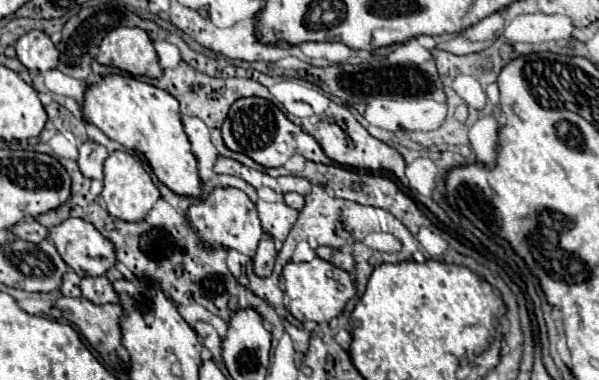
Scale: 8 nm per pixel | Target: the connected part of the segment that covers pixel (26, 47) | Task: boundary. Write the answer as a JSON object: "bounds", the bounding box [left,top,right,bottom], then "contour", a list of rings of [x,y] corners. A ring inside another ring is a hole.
{"bounds":[16,30,60,72],"contour":[[[32,30],[16,42],[16,56],[28,70],[46,72],[58,66],[60,52],[50,36],[42,30]]]}

